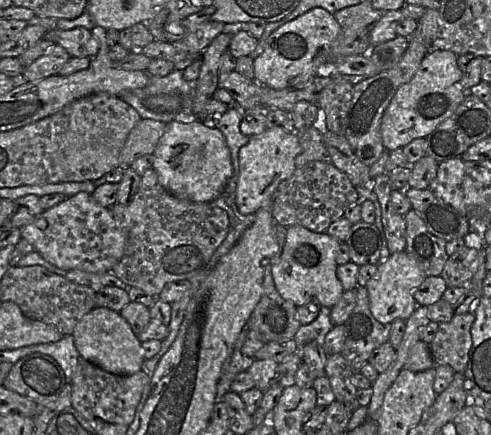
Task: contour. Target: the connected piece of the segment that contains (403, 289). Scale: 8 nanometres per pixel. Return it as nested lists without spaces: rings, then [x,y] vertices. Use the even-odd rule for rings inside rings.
[[[406,251],[391,254],[387,261],[378,265],[377,272],[366,285],[374,318],[382,324],[392,323],[396,319],[407,320],[417,306],[414,292],[426,277],[417,261]]]

